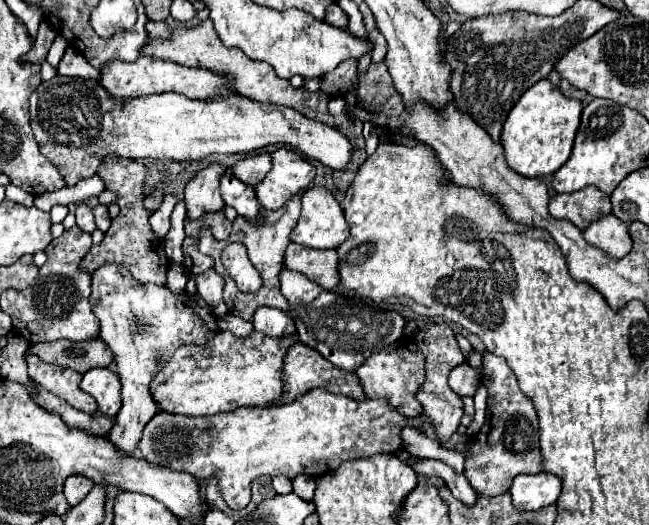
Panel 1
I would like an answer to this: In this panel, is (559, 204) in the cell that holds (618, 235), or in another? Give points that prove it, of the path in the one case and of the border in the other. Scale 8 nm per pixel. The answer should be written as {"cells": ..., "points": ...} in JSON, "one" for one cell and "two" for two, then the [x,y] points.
{"cells":"two","points":[[583,231],[594,220],[599,220],[601,217],[612,213]]}

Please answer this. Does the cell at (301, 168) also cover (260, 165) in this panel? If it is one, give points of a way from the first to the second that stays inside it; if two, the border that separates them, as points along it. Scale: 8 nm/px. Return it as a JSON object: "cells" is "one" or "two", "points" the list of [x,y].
{"cells":"two","points":[[254,187],[260,184],[266,177],[266,174],[272,169],[273,160],[271,154]]}

